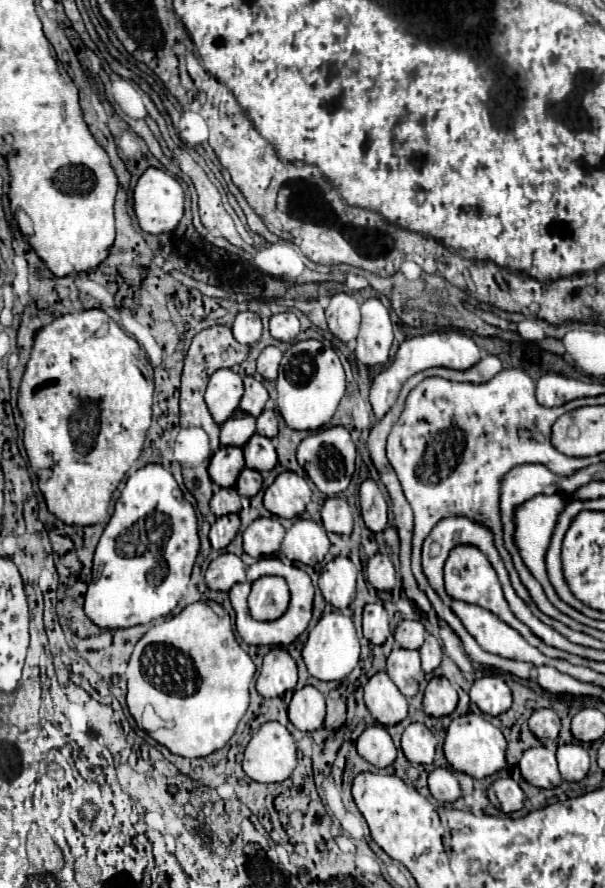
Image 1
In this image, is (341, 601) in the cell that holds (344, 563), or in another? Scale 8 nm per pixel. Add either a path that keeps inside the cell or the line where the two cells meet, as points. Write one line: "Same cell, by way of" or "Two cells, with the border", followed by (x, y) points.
Same cell, by way of (345, 582)

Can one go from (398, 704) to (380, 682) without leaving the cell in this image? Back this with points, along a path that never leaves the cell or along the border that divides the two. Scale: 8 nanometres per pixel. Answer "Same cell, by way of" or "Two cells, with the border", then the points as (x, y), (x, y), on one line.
Same cell, by way of (387, 692)

